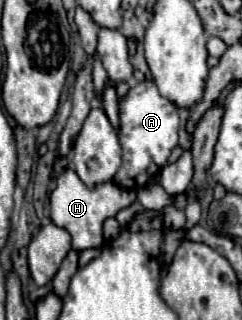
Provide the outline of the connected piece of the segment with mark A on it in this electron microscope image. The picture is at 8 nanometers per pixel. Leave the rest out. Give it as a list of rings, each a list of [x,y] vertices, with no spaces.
[[[141,80],[129,88],[127,96],[119,100],[119,142],[123,148],[123,164],[115,174],[113,182],[127,190],[139,190],[147,186],[147,182],[161,172],[171,150],[177,146],[177,130],[179,130],[179,114],[177,106],[161,96],[157,84],[149,80]]]

